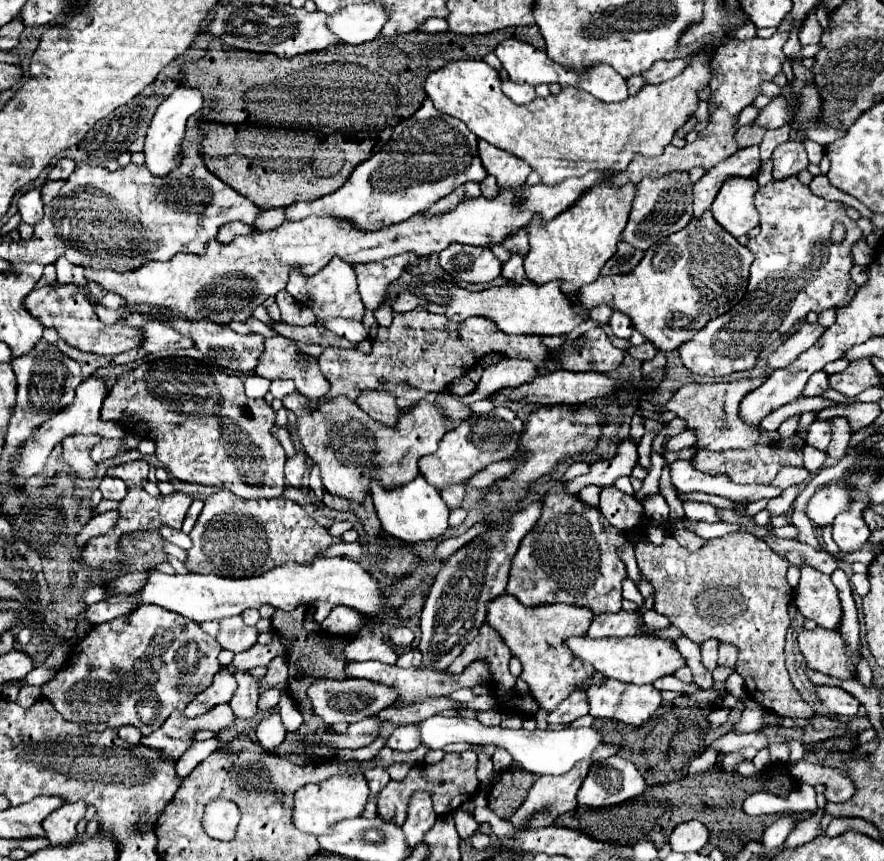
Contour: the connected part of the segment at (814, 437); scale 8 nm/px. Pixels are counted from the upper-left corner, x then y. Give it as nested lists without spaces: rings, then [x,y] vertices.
[[[813,421],[809,427],[809,435],[807,435],[807,445],[819,449],[819,451],[827,451],[827,445],[831,441],[831,423],[829,421]]]

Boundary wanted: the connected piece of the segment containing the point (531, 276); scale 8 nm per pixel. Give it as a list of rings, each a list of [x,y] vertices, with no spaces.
[[[601,185],[603,189],[593,189],[585,193],[565,215],[557,215],[553,223],[545,223],[545,227],[529,227],[529,245],[531,251],[525,257],[525,277],[531,283],[549,283],[561,281],[561,291],[573,299],[579,289],[587,283],[593,283],[603,265],[615,255],[617,243],[623,239],[621,233],[627,225],[629,207],[633,203],[633,195],[637,193],[635,185],[625,185],[621,189],[613,189],[609,185]]]

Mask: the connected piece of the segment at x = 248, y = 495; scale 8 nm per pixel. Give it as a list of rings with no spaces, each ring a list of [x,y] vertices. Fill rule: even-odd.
[[[167,357],[167,359],[157,359],[151,363],[141,363],[137,369],[125,371],[125,375],[113,385],[113,389],[109,391],[109,395],[103,401],[101,407],[101,419],[103,421],[115,421],[121,423],[121,427],[125,429],[125,433],[137,435],[141,439],[151,439],[157,447],[157,459],[159,463],[169,471],[169,463],[175,463],[175,469],[201,469],[203,475],[203,485],[215,485],[215,487],[223,487],[229,489],[231,493],[243,497],[243,499],[271,499],[271,497],[281,497],[283,489],[285,489],[285,475],[283,475],[283,465],[285,465],[285,451],[281,447],[281,443],[271,435],[271,427],[275,425],[275,413],[271,409],[271,405],[267,405],[263,399],[249,399],[243,393],[243,383],[239,381],[239,377],[235,375],[227,375],[221,373],[219,369],[213,369],[197,359],[187,359],[187,357]]]

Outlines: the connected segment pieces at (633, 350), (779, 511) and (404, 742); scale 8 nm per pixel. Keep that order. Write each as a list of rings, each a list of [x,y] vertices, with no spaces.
[[[645,341],[643,345],[639,345],[639,347],[629,347],[627,349],[627,353],[631,355],[631,357],[635,357],[635,359],[639,359],[639,361],[649,361],[649,359],[653,359],[655,357],[655,353],[657,353],[657,349],[649,343],[649,341]]]
[[[793,485],[793,487],[785,489],[783,495],[775,497],[775,499],[769,499],[765,511],[769,511],[771,515],[783,515],[787,509],[791,509],[793,501],[797,499],[797,495],[799,495],[799,489],[797,489],[797,485]]]
[[[403,725],[403,727],[397,727],[391,737],[385,741],[385,747],[389,749],[395,749],[395,751],[413,751],[417,749],[419,745],[419,735],[417,735],[417,727],[415,725]]]

